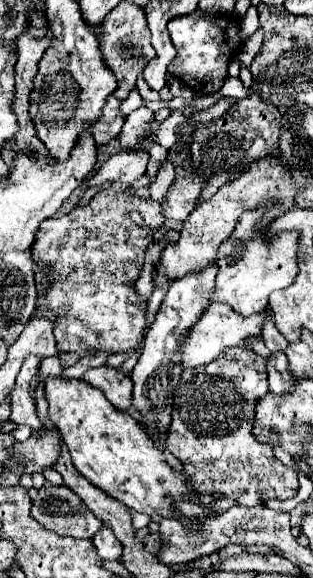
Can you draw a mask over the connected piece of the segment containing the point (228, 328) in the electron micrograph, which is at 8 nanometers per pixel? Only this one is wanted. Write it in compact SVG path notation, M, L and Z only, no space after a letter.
M211 303L209 309L203 313L203 317L197 321L197 325L191 329L187 343L181 343L183 347L183 367L199 367L199 365L207 365L211 363L217 355L221 355L223 351L241 345L243 339L253 337L253 335L261 335L265 317L271 313L271 309L267 307L265 311L259 311L251 317L241 317L235 315L233 307L227 307L227 303Z

